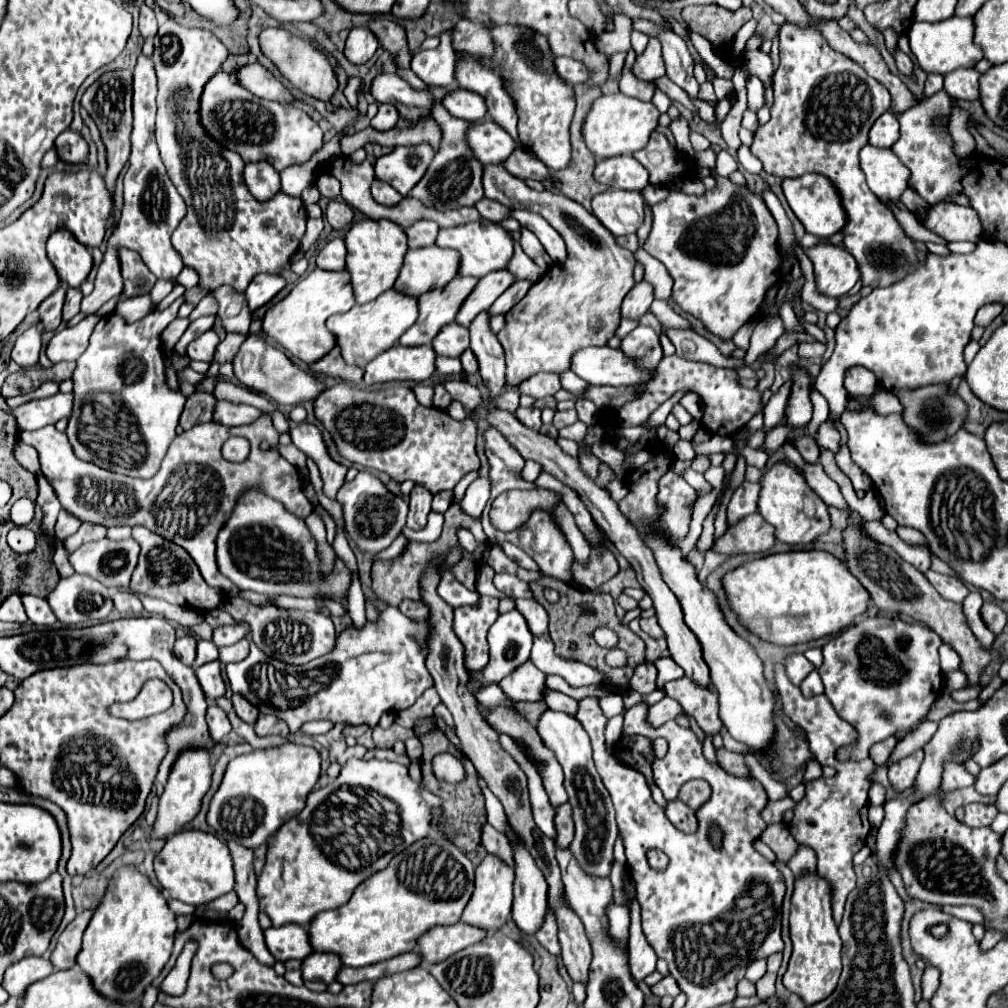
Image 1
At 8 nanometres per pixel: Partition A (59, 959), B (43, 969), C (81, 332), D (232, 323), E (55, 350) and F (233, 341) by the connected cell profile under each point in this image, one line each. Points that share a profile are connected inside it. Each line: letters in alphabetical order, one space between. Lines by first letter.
A
B
C E
D
F

